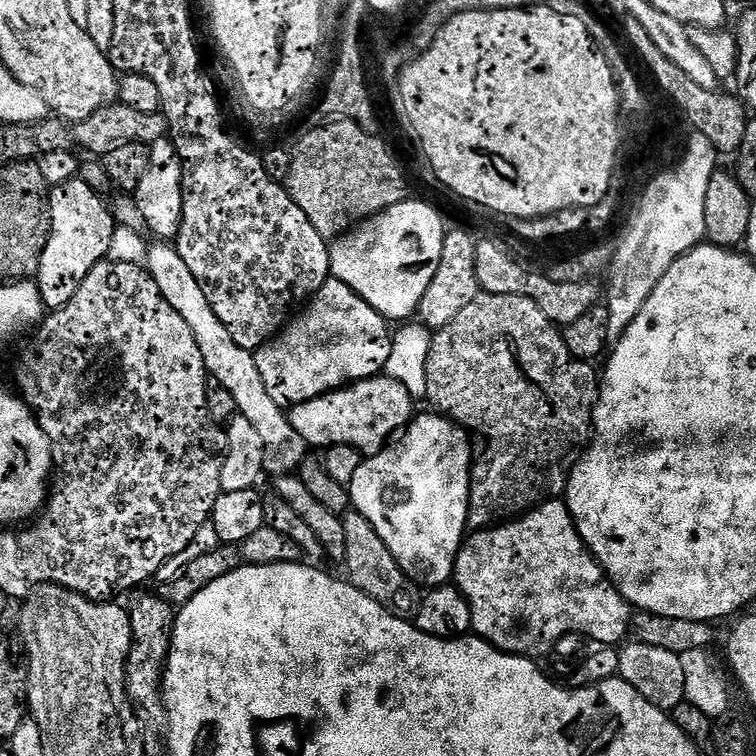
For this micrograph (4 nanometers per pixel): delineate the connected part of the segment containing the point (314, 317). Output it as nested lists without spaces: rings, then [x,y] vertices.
[[[330,278],[316,291],[315,296],[307,301],[299,315],[289,319],[286,326],[281,327],[271,340],[256,349],[254,355],[263,385],[277,406],[288,410],[294,404],[325,396],[327,392],[355,384],[358,380],[379,376],[384,372],[392,349],[393,333],[388,332],[388,328],[389,321],[367,304],[353,288],[338,279]]]

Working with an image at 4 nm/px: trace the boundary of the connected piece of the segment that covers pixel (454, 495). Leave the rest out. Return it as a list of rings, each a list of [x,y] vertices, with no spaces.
[[[431,414],[432,416],[417,415],[409,423],[408,427],[403,429],[387,446],[380,449],[379,452],[369,455],[367,459],[358,466],[358,474],[354,474],[352,483],[347,485],[346,492],[352,495],[351,507],[360,512],[374,526],[378,538],[386,542],[390,554],[398,562],[398,566],[407,574],[415,584],[431,590],[447,585],[453,579],[456,571],[456,556],[460,553],[460,546],[466,539],[466,529],[468,528],[468,495],[472,489],[472,466],[474,463],[474,444],[470,439],[469,433],[465,432],[459,424],[449,420],[447,416]]]

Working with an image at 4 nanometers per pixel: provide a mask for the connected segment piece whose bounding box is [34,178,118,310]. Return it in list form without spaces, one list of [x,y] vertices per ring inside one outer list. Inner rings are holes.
[[[73,178],[59,185],[55,194],[55,236],[41,255],[41,264],[34,277],[36,291],[42,298],[45,309],[55,310],[66,306],[74,294],[78,294],[78,286],[94,270],[94,266],[105,259],[110,250],[110,242],[117,221],[112,221],[108,208],[96,197],[96,192],[81,178]]]

